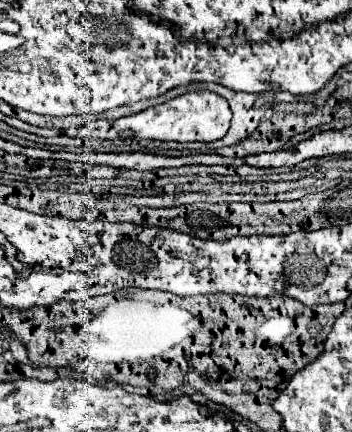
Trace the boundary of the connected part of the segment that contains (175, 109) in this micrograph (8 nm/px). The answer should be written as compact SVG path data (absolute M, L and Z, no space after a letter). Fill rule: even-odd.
M186 92L174 100L116 120L114 124L98 122L98 138L136 138L136 140L174 140L174 142L214 142L220 140L230 126L232 112L228 102L212 92Z

